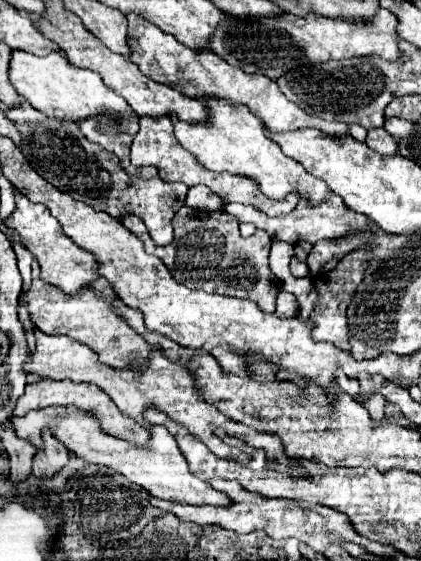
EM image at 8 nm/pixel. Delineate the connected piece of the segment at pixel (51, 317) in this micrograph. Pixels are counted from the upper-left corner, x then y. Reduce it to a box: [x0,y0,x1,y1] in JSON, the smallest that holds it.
[21,262,159,372]

